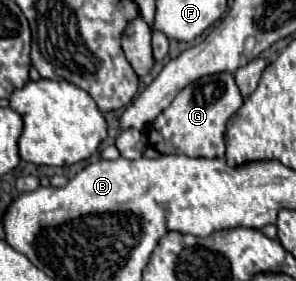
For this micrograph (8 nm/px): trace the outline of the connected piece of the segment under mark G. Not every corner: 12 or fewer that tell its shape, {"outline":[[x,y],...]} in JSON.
{"outline":[[230,72],[182,88],[152,122],[160,154],[218,158],[244,98]]}

